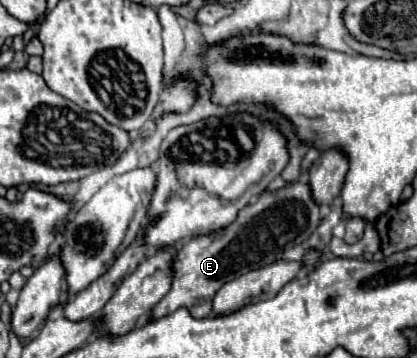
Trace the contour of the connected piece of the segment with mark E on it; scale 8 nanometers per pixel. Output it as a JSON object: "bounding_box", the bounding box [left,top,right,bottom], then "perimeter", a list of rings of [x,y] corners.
{"bounding_box":[151,181,319,319],"perimeter":[[[293,181],[275,193],[263,191],[255,203],[249,203],[239,211],[237,219],[229,227],[211,231],[209,235],[197,235],[181,245],[173,263],[171,291],[153,307],[151,319],[169,315],[177,307],[187,307],[193,317],[211,315],[211,301],[221,285],[235,277],[241,277],[243,273],[265,267],[265,263],[269,265],[273,261],[279,261],[283,257],[281,247],[283,251],[287,251],[295,245],[305,243],[315,233],[319,223],[319,203],[313,203],[307,183]]]}

